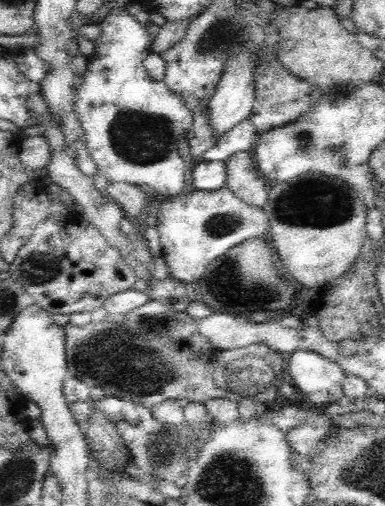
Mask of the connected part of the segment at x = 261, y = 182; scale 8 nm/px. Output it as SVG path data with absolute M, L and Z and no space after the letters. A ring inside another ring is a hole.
M252 152L232 154L226 162L226 186L243 202L263 208L267 202L268 181L259 175Z

